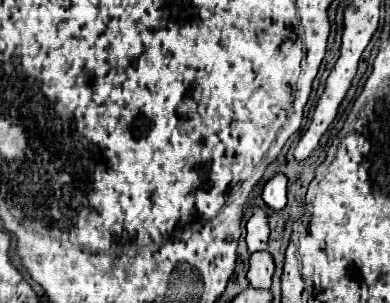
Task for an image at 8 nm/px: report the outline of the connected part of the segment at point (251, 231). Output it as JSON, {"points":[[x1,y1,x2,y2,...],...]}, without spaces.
{"points":[[254,209,254,215,248,221,248,235,246,235,246,245,248,245,250,253,268,249,270,229,268,229,268,221,266,219,268,219,268,215,266,215,264,209]]}

